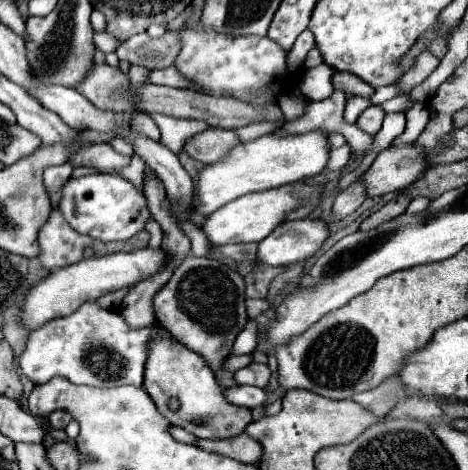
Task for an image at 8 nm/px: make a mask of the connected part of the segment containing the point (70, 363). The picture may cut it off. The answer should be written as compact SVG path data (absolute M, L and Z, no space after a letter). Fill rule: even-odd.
M86 301L68 317L52 319L44 327L32 331L26 339L24 351L18 355L18 367L34 385L42 385L52 377L62 375L76 385L140 387L152 337L152 327L132 329L120 311L108 311L102 309L98 301Z

